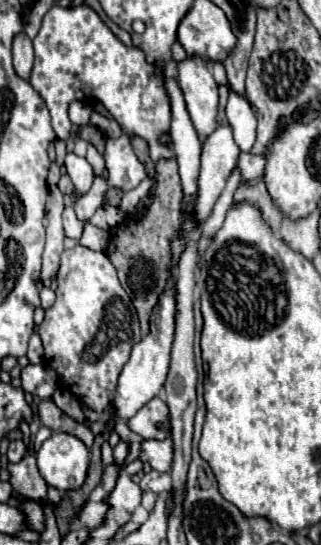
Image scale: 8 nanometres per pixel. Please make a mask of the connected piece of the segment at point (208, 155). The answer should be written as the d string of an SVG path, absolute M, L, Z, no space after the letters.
M218 126L212 136L208 136L202 144L202 166L198 176L198 196L194 216L198 222L204 222L212 212L214 202L224 190L226 178L236 166L240 156L240 148L234 142L230 126Z

